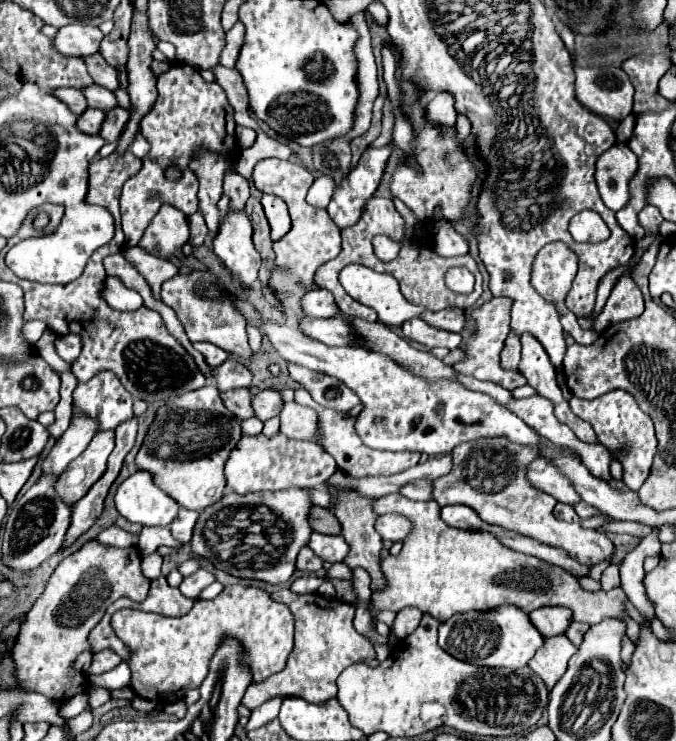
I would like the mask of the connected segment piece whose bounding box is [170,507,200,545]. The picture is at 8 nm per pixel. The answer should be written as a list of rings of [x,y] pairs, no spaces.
[[[184,507],[178,511],[176,519],[174,519],[172,525],[170,525],[172,535],[174,535],[176,541],[180,541],[182,545],[184,545],[184,543],[190,543],[192,529],[194,529],[194,525],[196,525],[196,521],[198,521],[198,515],[200,515],[198,511],[188,511],[188,509],[184,509]]]

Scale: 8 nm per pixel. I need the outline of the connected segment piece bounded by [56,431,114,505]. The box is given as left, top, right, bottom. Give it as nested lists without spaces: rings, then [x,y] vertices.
[[[100,431],[80,457],[76,457],[68,469],[58,477],[56,491],[60,497],[74,505],[106,471],[106,461],[114,449],[114,431]]]

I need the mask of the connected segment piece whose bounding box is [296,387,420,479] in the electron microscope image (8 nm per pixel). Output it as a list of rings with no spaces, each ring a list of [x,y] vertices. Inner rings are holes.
[[[304,387],[296,389],[296,403],[308,405],[320,413],[322,447],[336,459],[338,469],[350,477],[360,479],[360,477],[374,477],[374,475],[394,475],[394,473],[400,473],[400,471],[404,471],[404,469],[408,469],[420,461],[420,453],[416,453],[416,451],[392,453],[392,451],[380,451],[380,449],[366,447],[362,443],[362,439],[356,435],[356,427],[354,427],[356,419],[354,417],[346,417],[346,413],[342,413],[342,411],[334,411],[334,409],[326,409],[322,405],[318,405]]]

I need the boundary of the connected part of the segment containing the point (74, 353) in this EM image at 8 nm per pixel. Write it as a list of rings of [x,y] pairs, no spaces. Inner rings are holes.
[[[68,333],[58,337],[56,351],[64,361],[76,361],[82,353],[82,337],[78,333]]]

